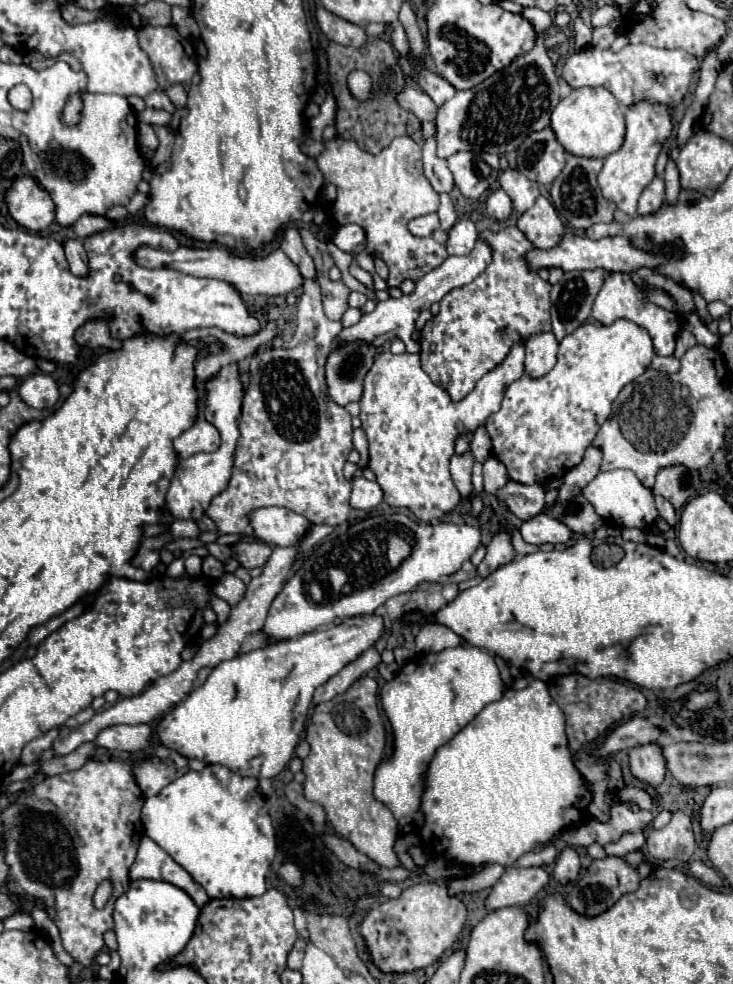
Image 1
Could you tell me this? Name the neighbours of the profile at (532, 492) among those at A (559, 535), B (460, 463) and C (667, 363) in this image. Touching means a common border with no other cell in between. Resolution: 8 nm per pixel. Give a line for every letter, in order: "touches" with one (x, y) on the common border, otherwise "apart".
A: touches (533, 516)
B: apart
C: apart

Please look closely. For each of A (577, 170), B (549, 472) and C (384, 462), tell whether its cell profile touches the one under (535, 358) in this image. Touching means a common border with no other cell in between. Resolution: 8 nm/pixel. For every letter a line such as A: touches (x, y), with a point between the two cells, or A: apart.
A: apart
B: touches (550, 369)
C: touches (524, 357)

